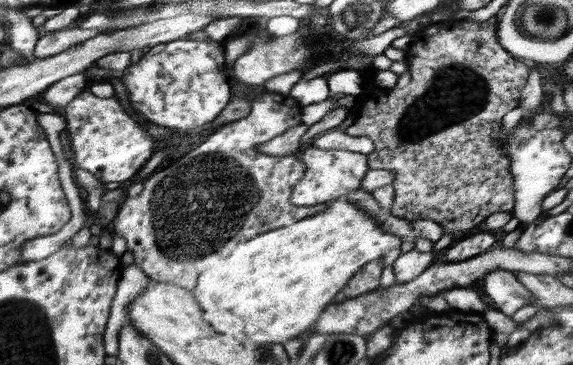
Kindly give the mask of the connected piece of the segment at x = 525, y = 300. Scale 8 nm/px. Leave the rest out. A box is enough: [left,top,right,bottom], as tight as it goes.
[484,269,534,316]

